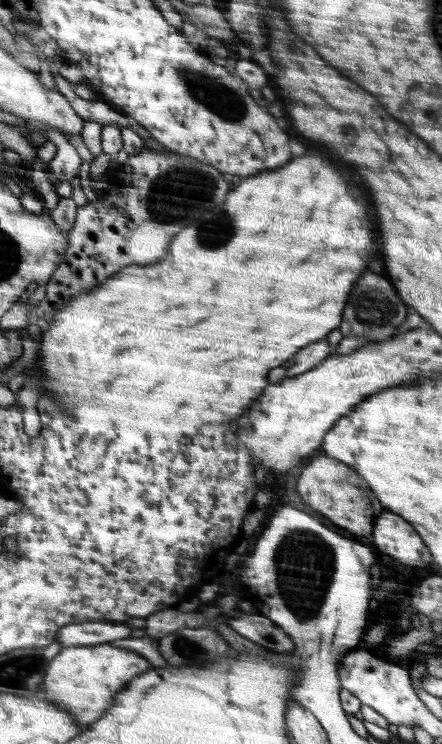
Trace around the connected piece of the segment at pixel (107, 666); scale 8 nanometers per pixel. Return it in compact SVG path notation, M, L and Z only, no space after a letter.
M112 644L66 648L62 654L56 656L56 660L50 664L50 670L46 672L48 676L42 690L48 690L48 694L43 697L74 712L74 716L84 724L84 728L88 728L114 706L114 692L118 696L130 686L134 678L150 670L156 670L156 666L140 652L118 648Z

